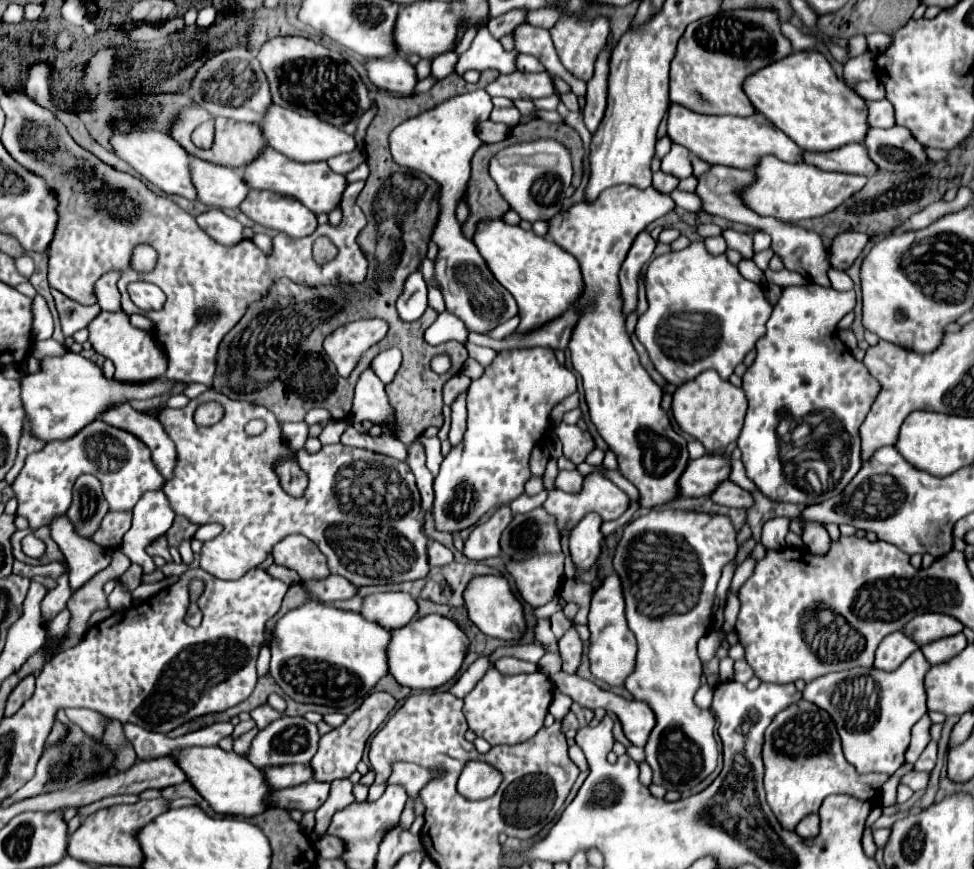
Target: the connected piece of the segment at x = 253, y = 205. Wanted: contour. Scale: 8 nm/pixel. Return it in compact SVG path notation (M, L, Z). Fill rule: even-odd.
M253 190L249 194L249 198L243 202L241 210L251 220L259 222L261 226L273 228L277 232L285 232L285 234L289 234L295 240L307 238L307 236L311 236L317 230L317 216L309 208L305 208L299 200L295 200L291 196L281 196L281 194L275 194L275 192L269 192L269 190Z

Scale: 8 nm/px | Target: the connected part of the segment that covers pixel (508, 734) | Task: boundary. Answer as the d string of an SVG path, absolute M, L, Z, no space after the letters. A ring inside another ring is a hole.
M489 668L487 674L477 682L477 686L465 696L463 714L469 722L469 728L477 736L485 738L491 746L519 744L529 740L541 730L551 698L553 698L553 682L541 672L501 676L495 668Z

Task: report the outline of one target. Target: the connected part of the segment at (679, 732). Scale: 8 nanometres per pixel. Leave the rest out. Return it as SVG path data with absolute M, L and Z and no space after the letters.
M651 510L647 516L631 520L623 528L623 536L615 548L613 568L623 584L625 616L631 632L637 638L635 670L625 682L625 688L635 700L649 704L657 724L645 744L645 760L653 768L653 782L665 790L691 790L717 766L715 718L711 710L701 710L693 696L701 686L701 662L697 658L697 642L713 628L715 590L723 566L735 558L735 530L727 516L709 516L681 510Z

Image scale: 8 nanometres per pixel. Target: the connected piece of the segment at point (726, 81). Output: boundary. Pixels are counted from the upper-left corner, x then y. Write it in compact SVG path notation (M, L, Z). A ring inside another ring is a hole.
M743 8L743 10L727 10L717 12L713 16L705 16L697 22L691 22L685 34L679 40L675 60L671 60L671 102L681 104L697 114L711 114L711 116L753 116L757 110L743 92L743 82L755 74L759 68L765 68L781 58L793 54L791 40L781 32L781 20L777 10L773 8Z

